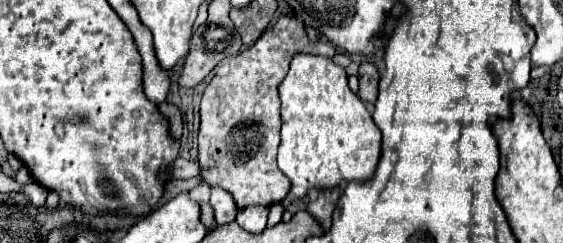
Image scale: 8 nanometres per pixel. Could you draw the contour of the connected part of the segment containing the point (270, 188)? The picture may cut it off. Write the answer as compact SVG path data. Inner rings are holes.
M280 16L250 48L230 58L228 74L216 74L208 82L200 102L198 162L204 182L228 190L238 208L252 204L272 206L288 194L290 180L276 166L280 142L278 84L286 76L294 54L304 52L332 58L334 46L326 40L324 48L326 50L316 50L316 44L308 42L304 26L294 18Z

